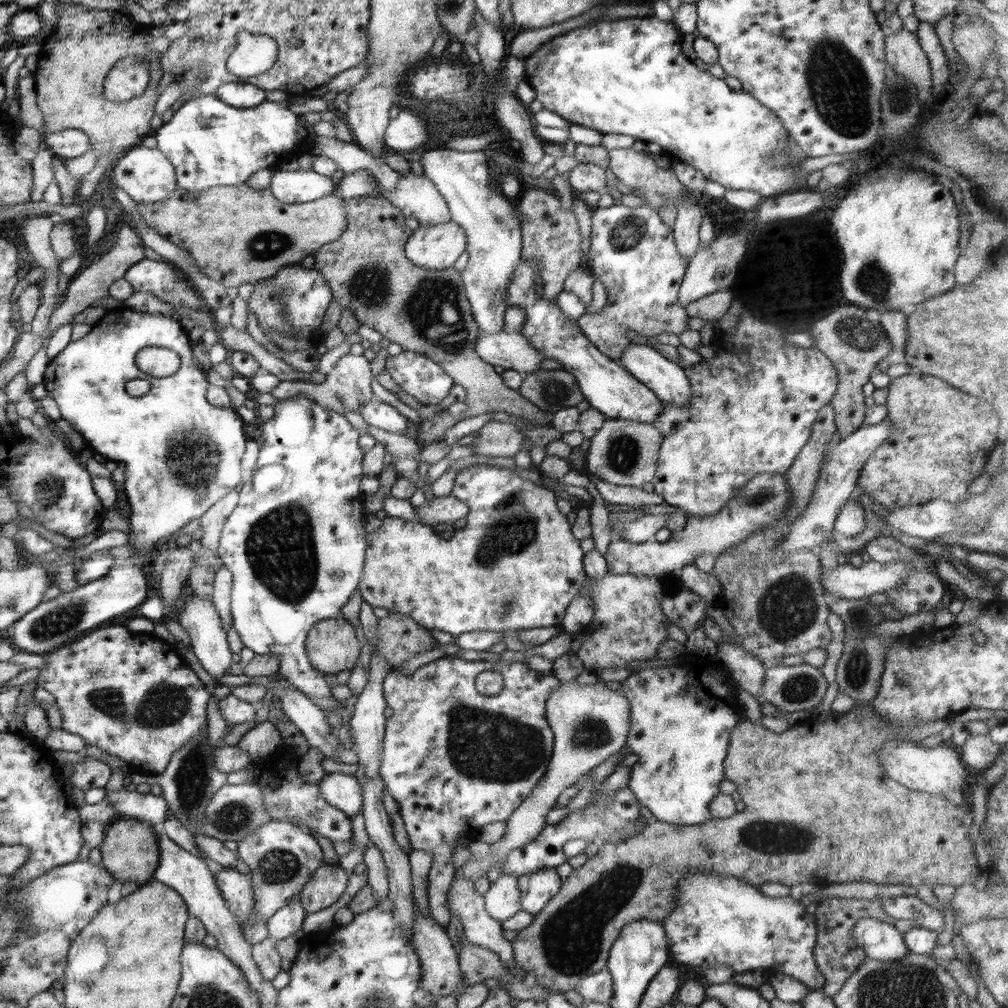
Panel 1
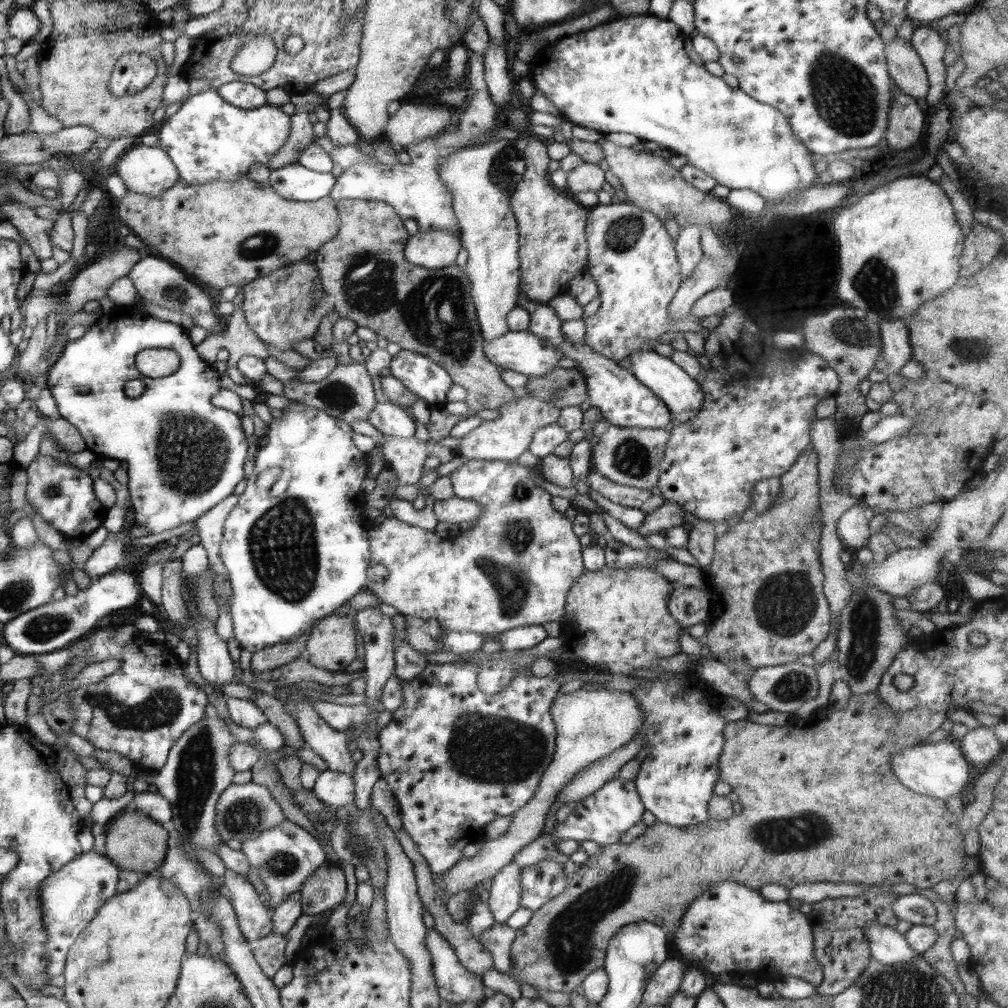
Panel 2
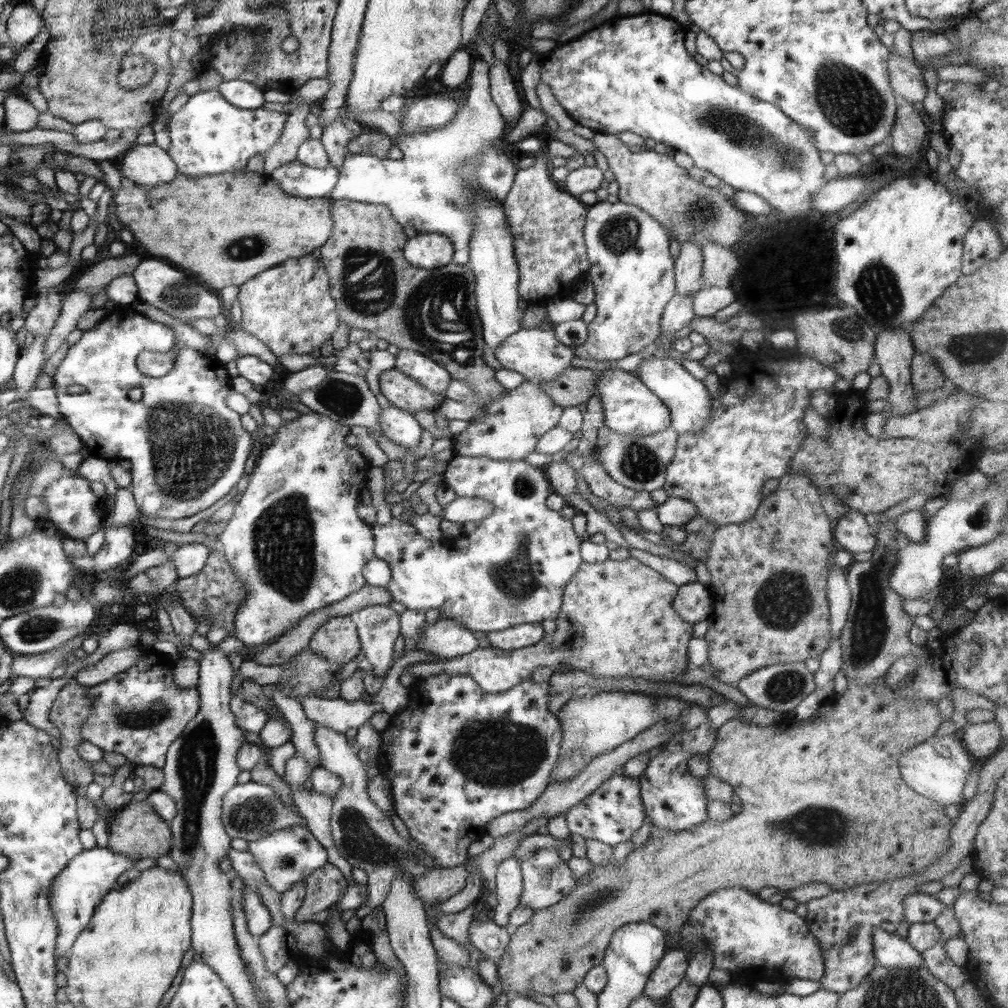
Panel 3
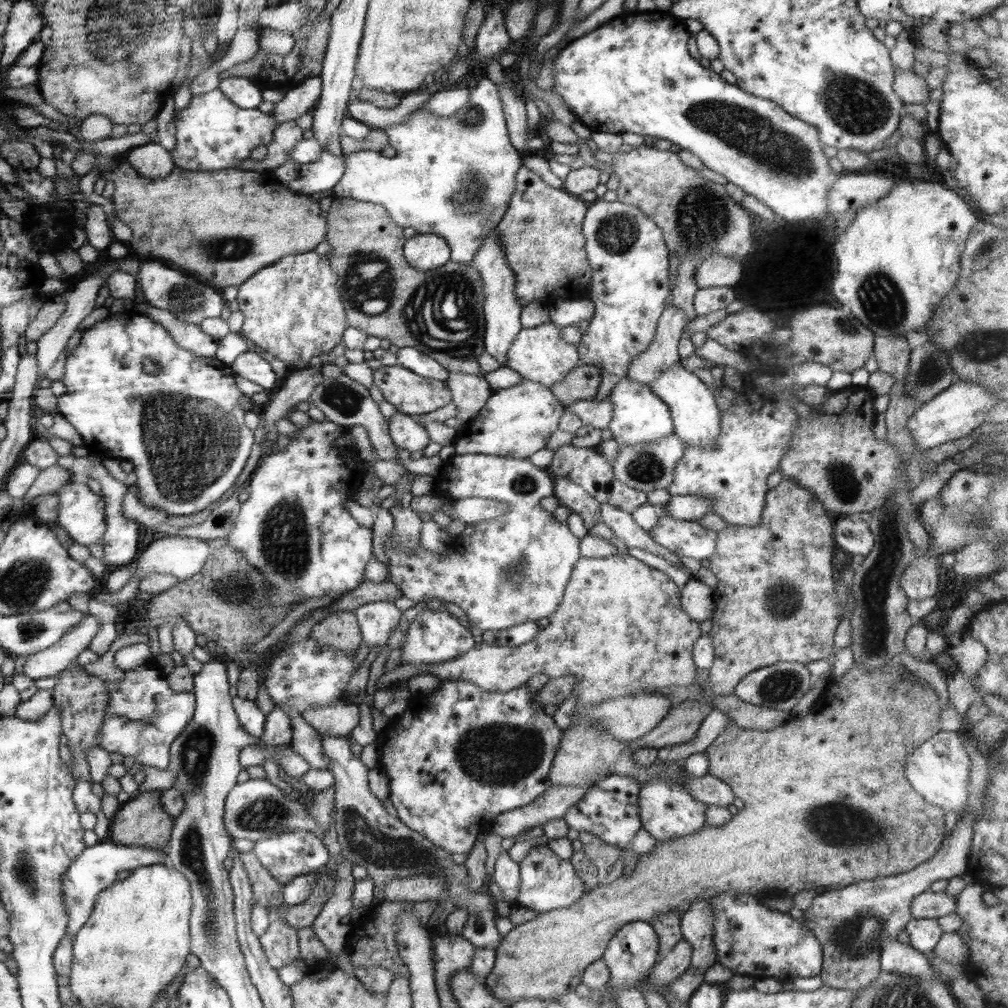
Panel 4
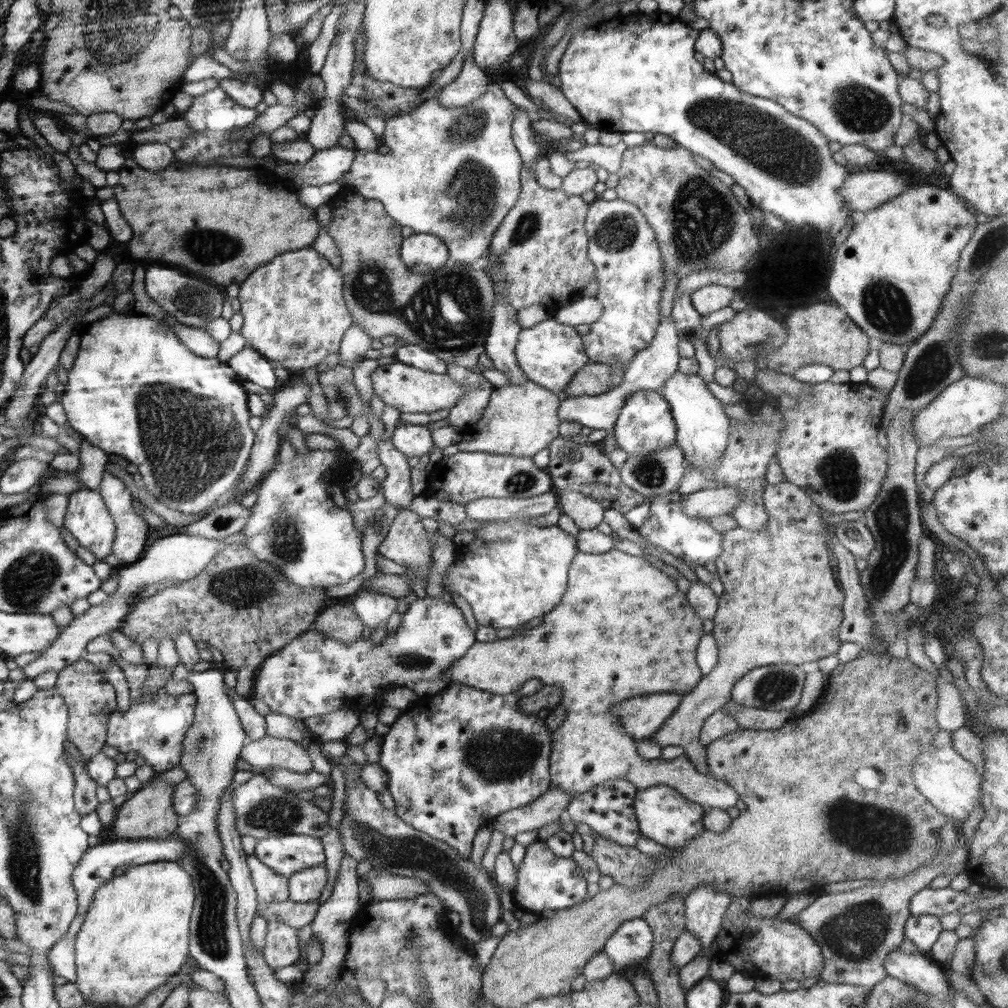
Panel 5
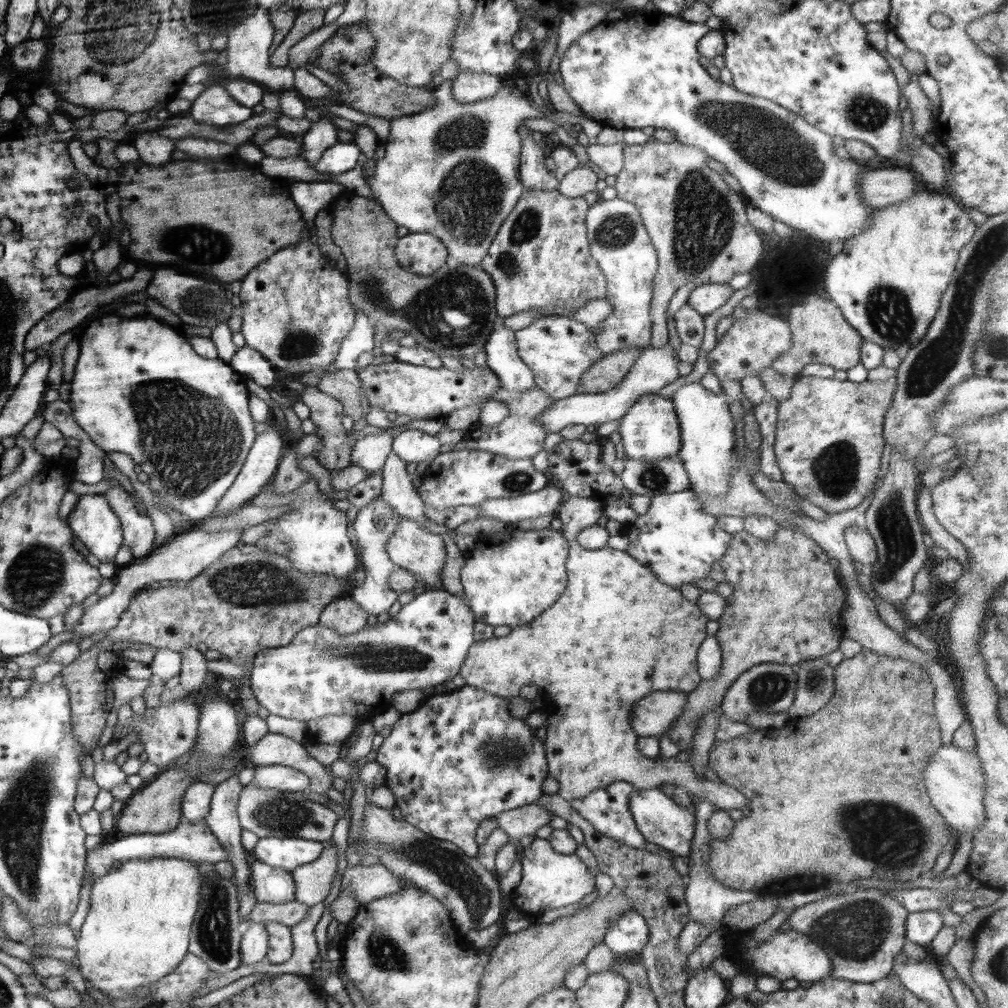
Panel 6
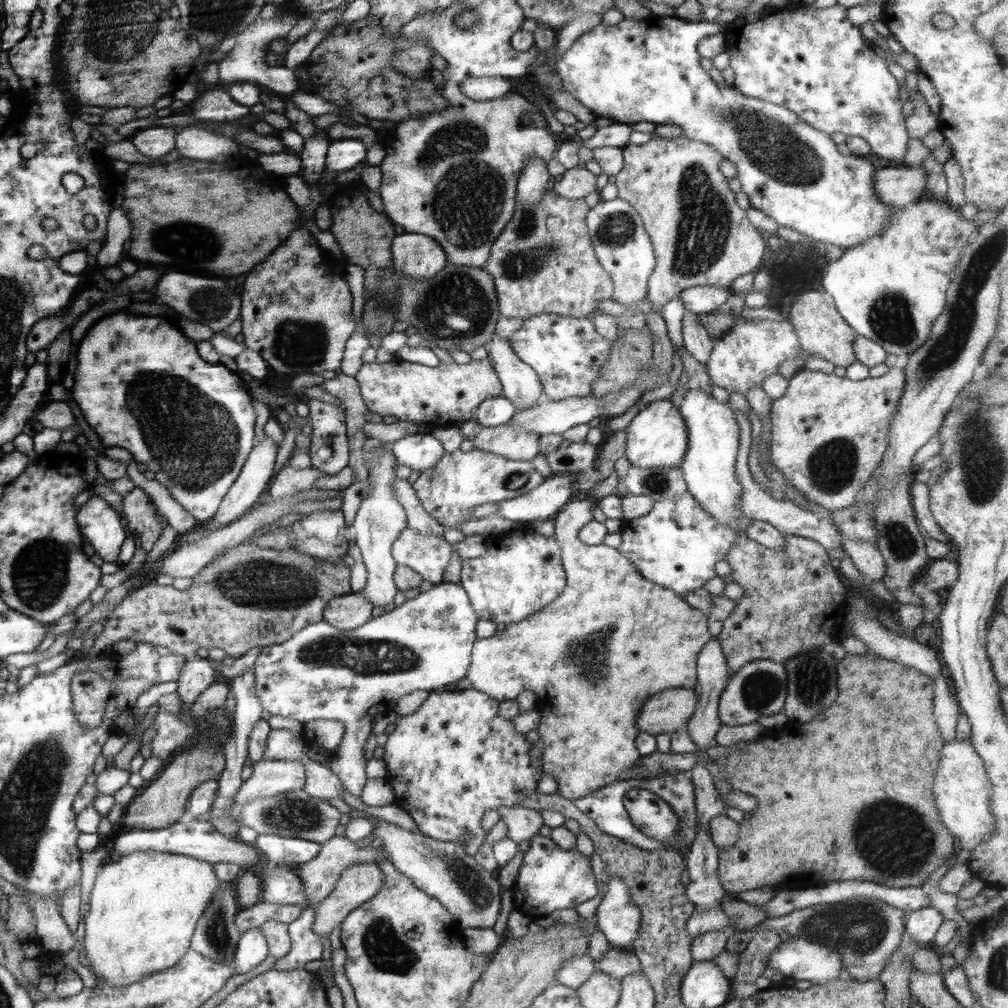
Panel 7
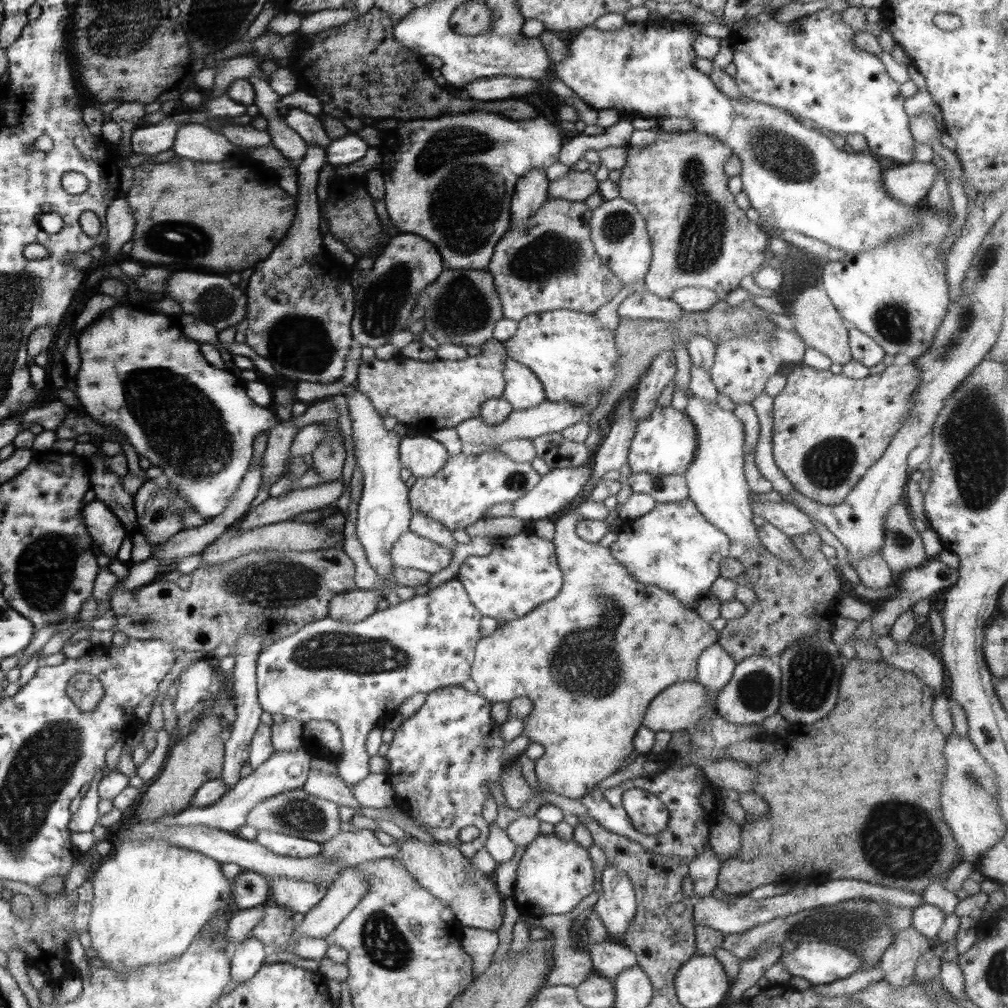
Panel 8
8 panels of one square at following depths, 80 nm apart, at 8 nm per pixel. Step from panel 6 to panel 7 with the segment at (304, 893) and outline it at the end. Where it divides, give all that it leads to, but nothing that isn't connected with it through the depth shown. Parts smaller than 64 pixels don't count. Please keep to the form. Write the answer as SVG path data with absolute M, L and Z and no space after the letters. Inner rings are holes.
M334 835L328 842L321 844L319 855L314 860L298 866L294 873L302 880L305 893L309 896L312 906L314 906L332 892L335 883L341 878L342 872L346 868L361 863L375 863L379 856L381 859L386 858L386 854L387 852L380 848L376 842L372 841L372 838L353 841L346 835Z

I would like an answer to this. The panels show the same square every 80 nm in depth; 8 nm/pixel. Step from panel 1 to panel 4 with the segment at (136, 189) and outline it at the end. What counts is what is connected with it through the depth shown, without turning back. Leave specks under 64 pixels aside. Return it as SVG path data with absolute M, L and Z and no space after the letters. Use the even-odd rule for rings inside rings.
M156 142L131 149L128 161L139 175L152 180L167 177L176 167L171 151Z

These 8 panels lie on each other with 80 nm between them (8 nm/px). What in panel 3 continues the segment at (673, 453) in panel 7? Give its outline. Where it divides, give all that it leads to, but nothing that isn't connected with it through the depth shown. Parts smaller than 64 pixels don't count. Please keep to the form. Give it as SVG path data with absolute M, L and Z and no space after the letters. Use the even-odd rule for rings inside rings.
M614 367L605 370L602 375L597 376L594 388L594 394L602 402L605 424L613 432L635 438L645 434L656 434L671 426L669 408L643 384L640 377L630 371Z

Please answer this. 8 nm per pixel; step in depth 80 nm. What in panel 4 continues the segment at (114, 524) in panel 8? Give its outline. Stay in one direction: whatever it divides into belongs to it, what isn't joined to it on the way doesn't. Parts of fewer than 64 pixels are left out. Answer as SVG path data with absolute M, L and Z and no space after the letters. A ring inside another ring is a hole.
M73 478L56 494L60 496L57 524L70 538L87 547L103 543L108 527L105 499L88 486L78 486Z

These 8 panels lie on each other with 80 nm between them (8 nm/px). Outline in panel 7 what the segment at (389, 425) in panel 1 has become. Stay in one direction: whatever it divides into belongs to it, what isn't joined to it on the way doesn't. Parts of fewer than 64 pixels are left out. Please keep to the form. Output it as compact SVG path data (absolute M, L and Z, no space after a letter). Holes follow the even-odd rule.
M430 432L406 435L390 446L398 466L408 466L420 472L438 464L446 452L442 442Z

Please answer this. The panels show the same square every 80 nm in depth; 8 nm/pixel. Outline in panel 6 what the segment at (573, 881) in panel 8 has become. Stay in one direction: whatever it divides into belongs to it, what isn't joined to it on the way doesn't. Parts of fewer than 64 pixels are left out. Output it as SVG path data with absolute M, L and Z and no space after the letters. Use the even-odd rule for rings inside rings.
M534 836L532 844L523 849L520 860L521 882L509 892L513 907L540 916L546 910L576 904L594 892L595 876L575 854L556 852L548 839Z

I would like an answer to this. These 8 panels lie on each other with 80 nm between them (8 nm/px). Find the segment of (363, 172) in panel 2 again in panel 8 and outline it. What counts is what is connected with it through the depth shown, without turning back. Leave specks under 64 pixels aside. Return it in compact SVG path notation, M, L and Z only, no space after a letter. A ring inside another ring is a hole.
M475 108L469 110L470 114L454 114L454 116L442 116L442 118L412 119L402 126L398 126L396 134L400 136L398 146L391 148L385 153L385 159L380 167L385 180L384 204L387 206L389 220L400 233L410 233L428 239L438 253L442 256L443 262L448 269L477 269L486 270L490 263L495 244L507 233L511 224L511 212L509 202L511 201L515 184L521 176L530 172L533 168L547 169L551 164L559 160L561 151L562 136L560 127L549 116L537 116L537 119L514 120L505 117L502 113L492 113L489 109Z

